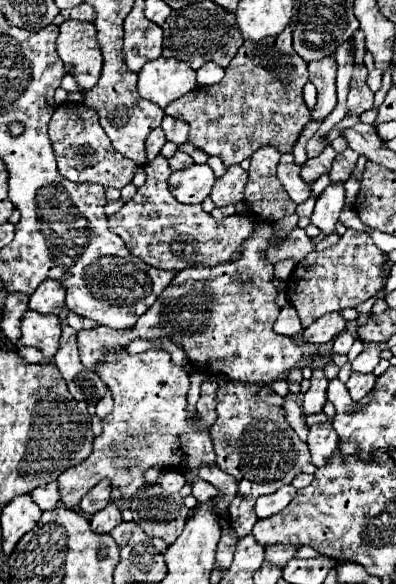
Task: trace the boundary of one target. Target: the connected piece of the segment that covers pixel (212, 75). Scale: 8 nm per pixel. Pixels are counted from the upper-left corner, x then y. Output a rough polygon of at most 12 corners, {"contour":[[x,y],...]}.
{"contour":[[207,62],[197,70],[197,84],[211,86],[223,78],[219,64]]}

